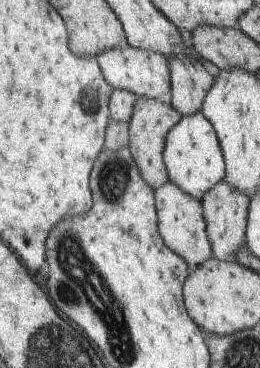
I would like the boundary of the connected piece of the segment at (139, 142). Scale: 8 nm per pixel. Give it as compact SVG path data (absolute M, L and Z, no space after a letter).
M138 97L132 119L130 120L130 149L143 178L155 189L170 181L165 162L166 140L171 130L179 124L182 114L170 99Z

